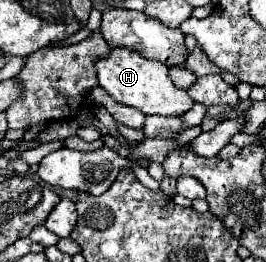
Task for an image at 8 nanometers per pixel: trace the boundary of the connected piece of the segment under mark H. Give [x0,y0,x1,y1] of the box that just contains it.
[96,49,194,117]

